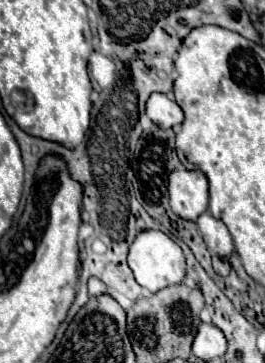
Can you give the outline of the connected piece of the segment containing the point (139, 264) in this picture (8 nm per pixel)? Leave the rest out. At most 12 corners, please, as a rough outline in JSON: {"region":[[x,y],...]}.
{"region":[[143,230],[129,268],[149,292],[183,282],[185,256],[161,230]]}

